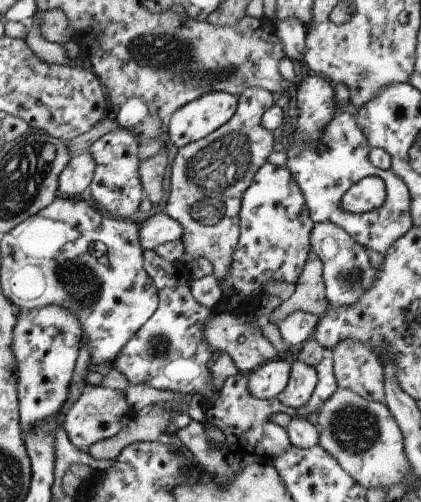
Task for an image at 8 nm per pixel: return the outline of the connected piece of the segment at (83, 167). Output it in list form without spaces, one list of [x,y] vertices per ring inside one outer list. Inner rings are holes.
[[[82,152],[72,156],[59,175],[58,195],[70,198],[86,196],[95,169],[94,155]]]

